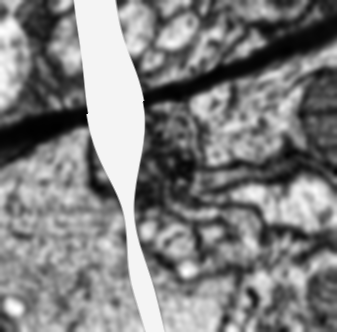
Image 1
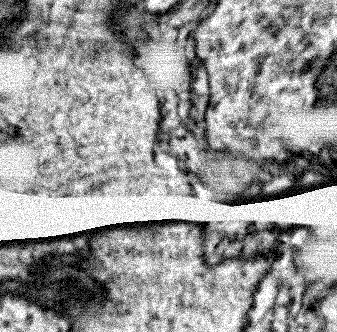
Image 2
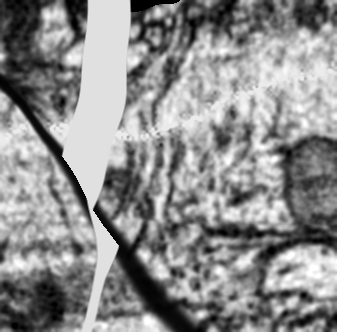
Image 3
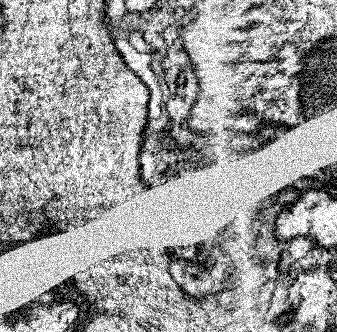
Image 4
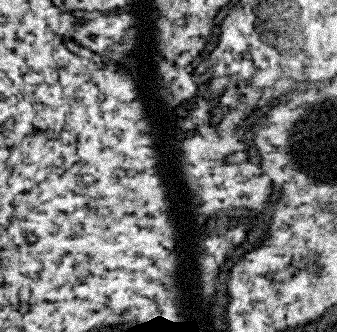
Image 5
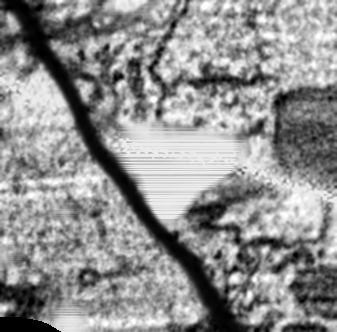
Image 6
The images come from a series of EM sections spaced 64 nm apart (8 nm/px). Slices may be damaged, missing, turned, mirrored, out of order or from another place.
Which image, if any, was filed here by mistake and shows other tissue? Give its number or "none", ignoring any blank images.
5

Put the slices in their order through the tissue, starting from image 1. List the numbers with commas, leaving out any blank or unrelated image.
1, 6, 3, 2, 4

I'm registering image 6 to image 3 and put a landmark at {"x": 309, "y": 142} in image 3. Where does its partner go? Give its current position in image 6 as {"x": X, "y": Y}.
{"x": 297, "y": 84}

